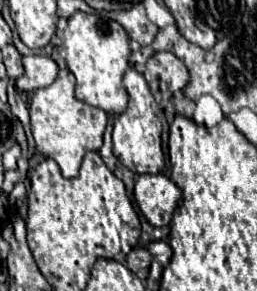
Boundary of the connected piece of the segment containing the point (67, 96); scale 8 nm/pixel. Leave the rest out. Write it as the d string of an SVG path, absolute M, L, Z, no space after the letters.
M72 73L56 77L52 85L34 91L28 111L36 149L44 157L52 157L60 165L64 177L76 177L86 151L98 151L102 145L102 135L108 121L106 113L74 97Z

